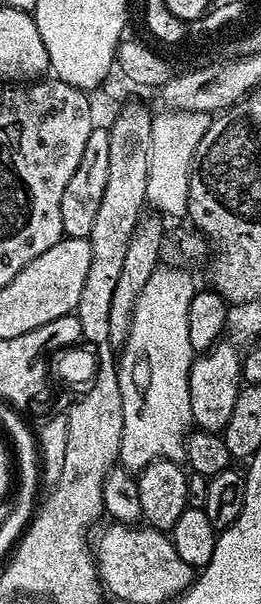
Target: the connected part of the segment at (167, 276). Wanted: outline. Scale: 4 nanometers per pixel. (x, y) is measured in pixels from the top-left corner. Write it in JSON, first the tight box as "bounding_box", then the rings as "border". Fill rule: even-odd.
{"bounding_box":[117,268,197,472],"border":[[[156,268],[153,278],[145,282],[141,298],[133,308],[133,322],[129,326],[127,341],[117,358],[119,385],[121,386],[121,410],[123,433],[119,447],[118,463],[130,472],[142,472],[154,460],[182,461],[187,455],[187,438],[193,423],[189,404],[189,376],[192,361],[197,354],[189,342],[189,304],[197,291],[187,272],[179,268]]]}

